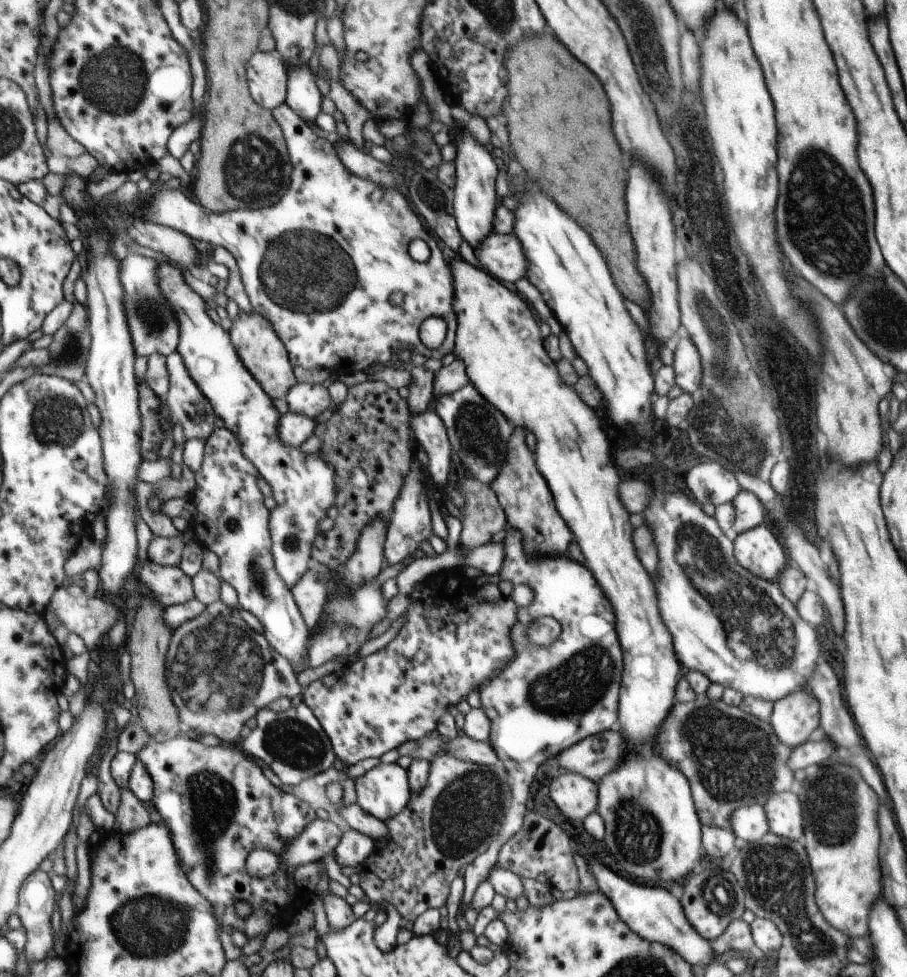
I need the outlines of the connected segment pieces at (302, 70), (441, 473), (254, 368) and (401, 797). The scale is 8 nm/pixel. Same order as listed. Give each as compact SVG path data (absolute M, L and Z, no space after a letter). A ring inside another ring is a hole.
M309 64L288 68L289 87L286 103L306 121L315 122L321 114L324 96L317 84L316 72Z
M434 410L423 411L411 415L410 427L414 431L417 446L427 455L425 470L430 476L429 482L439 487L444 485L453 453L441 419Z
M251 310L250 313L240 312L239 318L229 329L233 344L249 372L262 384L265 392L272 398L286 398L288 392L299 383L290 359L290 352L282 337L275 332L274 325L266 316Z
M379 763L362 776L354 778L356 803L361 810L379 820L386 821L401 812L410 797L406 770L397 763Z

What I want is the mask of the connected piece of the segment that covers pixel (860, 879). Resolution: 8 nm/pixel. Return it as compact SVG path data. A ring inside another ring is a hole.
M831 764L831 766L807 766L807 776L805 780L799 784L799 788L795 788L799 794L799 800L803 800L803 812L807 812L807 832L803 832L803 840L805 840L805 848L807 848L807 856L811 856L811 872L815 872L814 881L817 890L814 892L814 901L818 905L819 912L826 918L826 921L837 930L840 930L847 936L865 936L867 934L867 916L869 916L869 906L875 902L875 898L879 896L879 860L877 860L877 846L879 846L879 830L877 830L877 806L879 800L875 796L875 792L863 782L863 778L859 776L857 768L845 766L845 764ZM843 808L849 808L851 814L847 814Z

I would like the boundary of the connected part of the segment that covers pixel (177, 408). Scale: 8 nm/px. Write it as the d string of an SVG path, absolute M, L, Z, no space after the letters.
M177 350L167 357L170 372L170 391L165 404L170 409L171 416L178 419L183 428L186 440L200 438L208 439L216 429L217 413L211 401L203 394L199 385L193 380L181 353Z

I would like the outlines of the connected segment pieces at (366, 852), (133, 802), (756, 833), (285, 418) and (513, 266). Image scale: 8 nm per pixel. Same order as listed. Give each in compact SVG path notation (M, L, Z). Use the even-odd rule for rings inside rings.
M351 828L342 835L341 842L335 849L336 862L341 866L355 866L359 870L363 864L368 863L374 852L374 842L366 834Z
M119 787L121 800L116 814L117 829L125 834L147 828L151 822L151 814L143 801L131 790Z
M747 805L735 809L730 820L733 834L747 843L756 841L769 832L764 808L761 805Z
M289 411L280 418L280 437L289 445L299 447L316 434L318 423L314 418Z
M493 232L472 250L481 266L485 266L497 280L513 284L526 276L525 253L513 233Z

